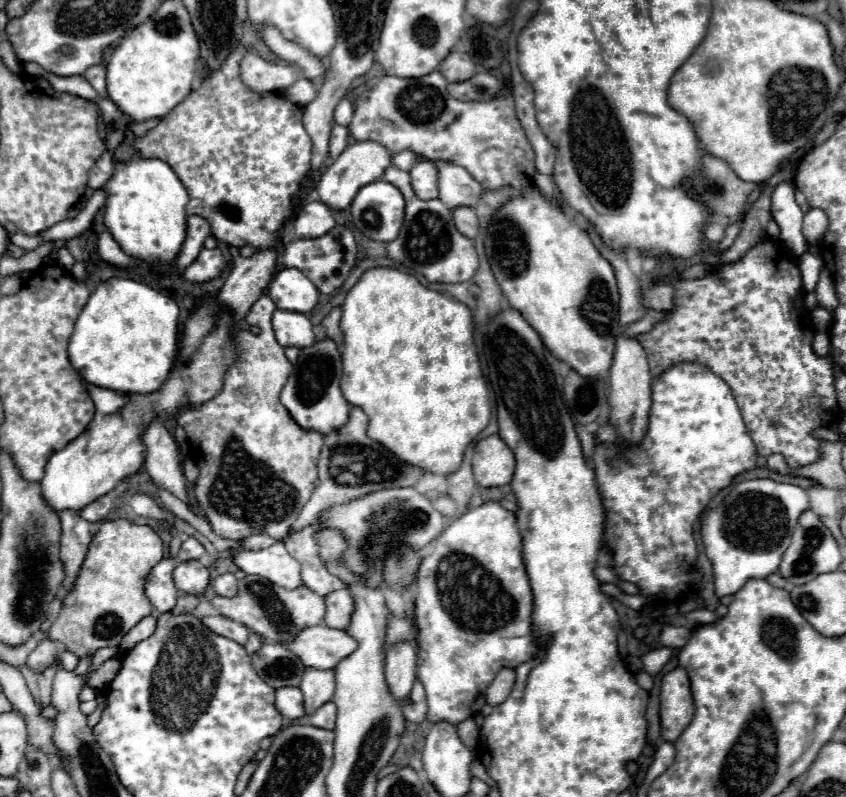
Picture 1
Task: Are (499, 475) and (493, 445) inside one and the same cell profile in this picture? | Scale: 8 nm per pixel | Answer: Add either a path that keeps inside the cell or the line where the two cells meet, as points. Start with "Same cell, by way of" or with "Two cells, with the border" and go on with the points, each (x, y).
Same cell, by way of (496, 460)

